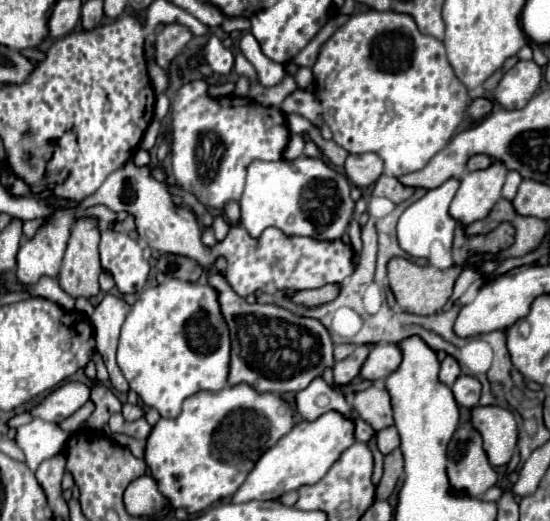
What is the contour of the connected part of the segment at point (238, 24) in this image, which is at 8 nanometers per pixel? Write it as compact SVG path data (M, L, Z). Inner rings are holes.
M226 17L221 27L227 33L231 33L236 30L247 32L250 30L251 24L248 18Z

